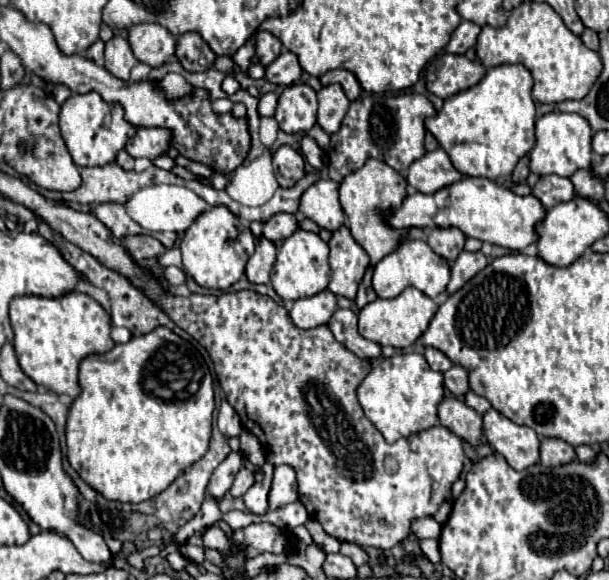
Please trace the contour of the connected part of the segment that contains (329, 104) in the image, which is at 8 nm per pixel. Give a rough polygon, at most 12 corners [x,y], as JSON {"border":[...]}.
{"border":[[341,84],[319,92],[317,124],[335,134],[349,100]]}

